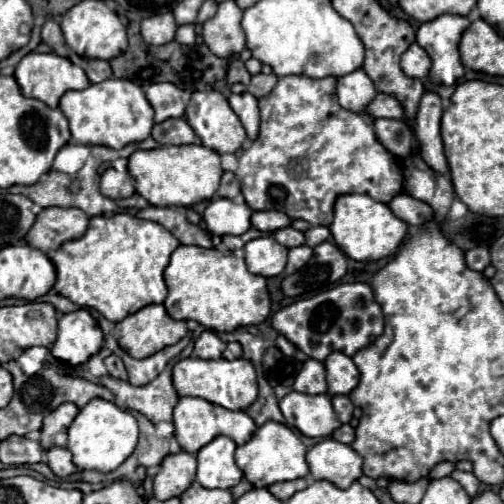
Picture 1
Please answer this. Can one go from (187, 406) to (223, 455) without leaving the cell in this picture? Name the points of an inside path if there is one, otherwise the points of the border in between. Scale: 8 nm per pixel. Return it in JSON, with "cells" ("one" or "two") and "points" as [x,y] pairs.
{"cells":"two","points":[[197,454],[204,445],[210,443],[218,435],[230,437],[237,446]]}

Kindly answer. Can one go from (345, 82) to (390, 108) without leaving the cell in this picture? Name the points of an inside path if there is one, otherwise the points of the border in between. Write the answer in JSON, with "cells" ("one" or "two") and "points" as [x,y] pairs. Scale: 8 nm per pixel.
{"cells":"two","points":[[366,112],[367,104],[370,103],[372,99],[374,99],[377,92]]}

